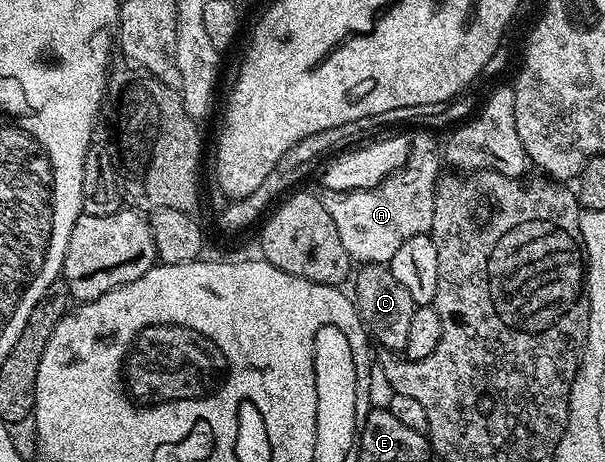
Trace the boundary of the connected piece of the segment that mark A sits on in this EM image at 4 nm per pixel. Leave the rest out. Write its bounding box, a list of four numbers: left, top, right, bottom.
[327,131,442,265]

